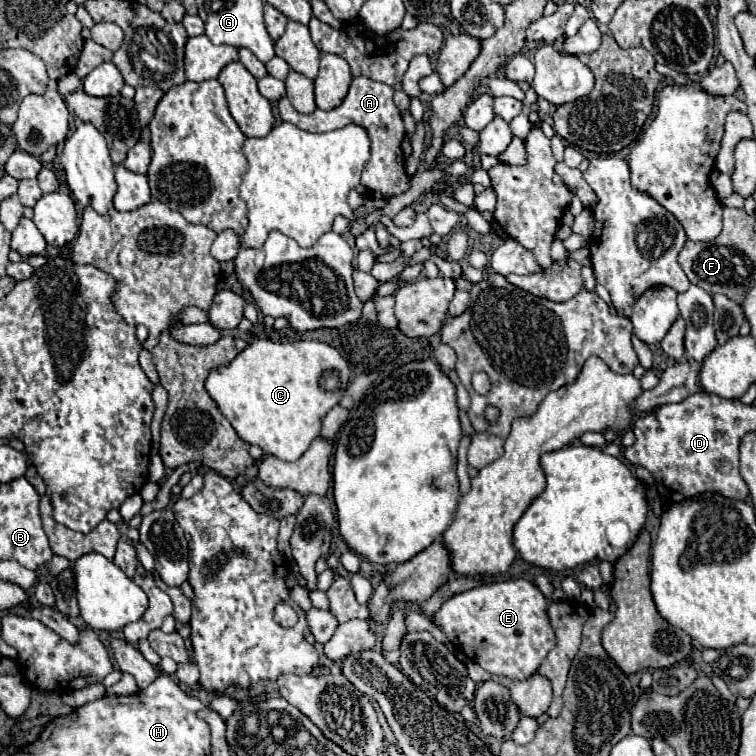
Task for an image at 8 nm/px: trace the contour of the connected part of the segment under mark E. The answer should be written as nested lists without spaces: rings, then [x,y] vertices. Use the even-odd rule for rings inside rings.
[[[522,578],[492,582],[490,586],[478,586],[452,596],[434,614],[434,624],[444,630],[454,646],[458,644],[458,648],[484,670],[516,680],[532,676],[552,650],[544,648],[548,640],[552,640],[552,644],[556,640],[548,620],[546,596],[534,582]],[[538,644],[542,644],[542,648],[538,648]]]

